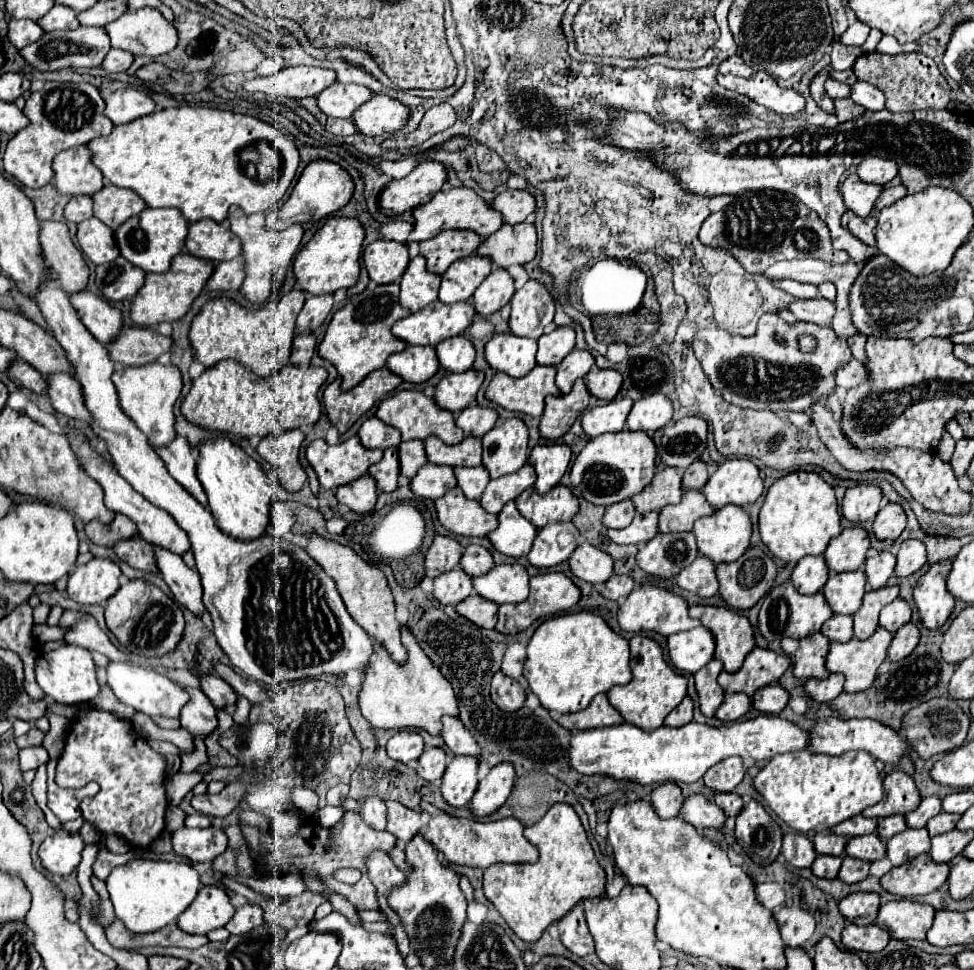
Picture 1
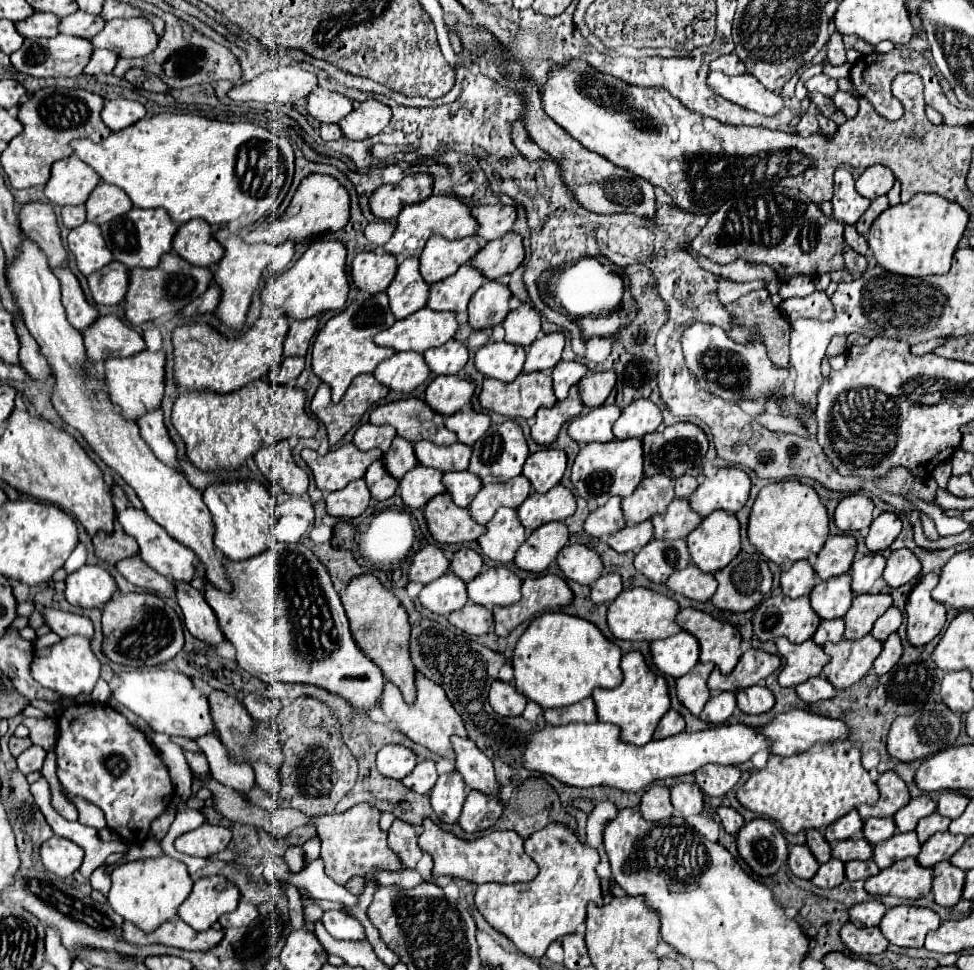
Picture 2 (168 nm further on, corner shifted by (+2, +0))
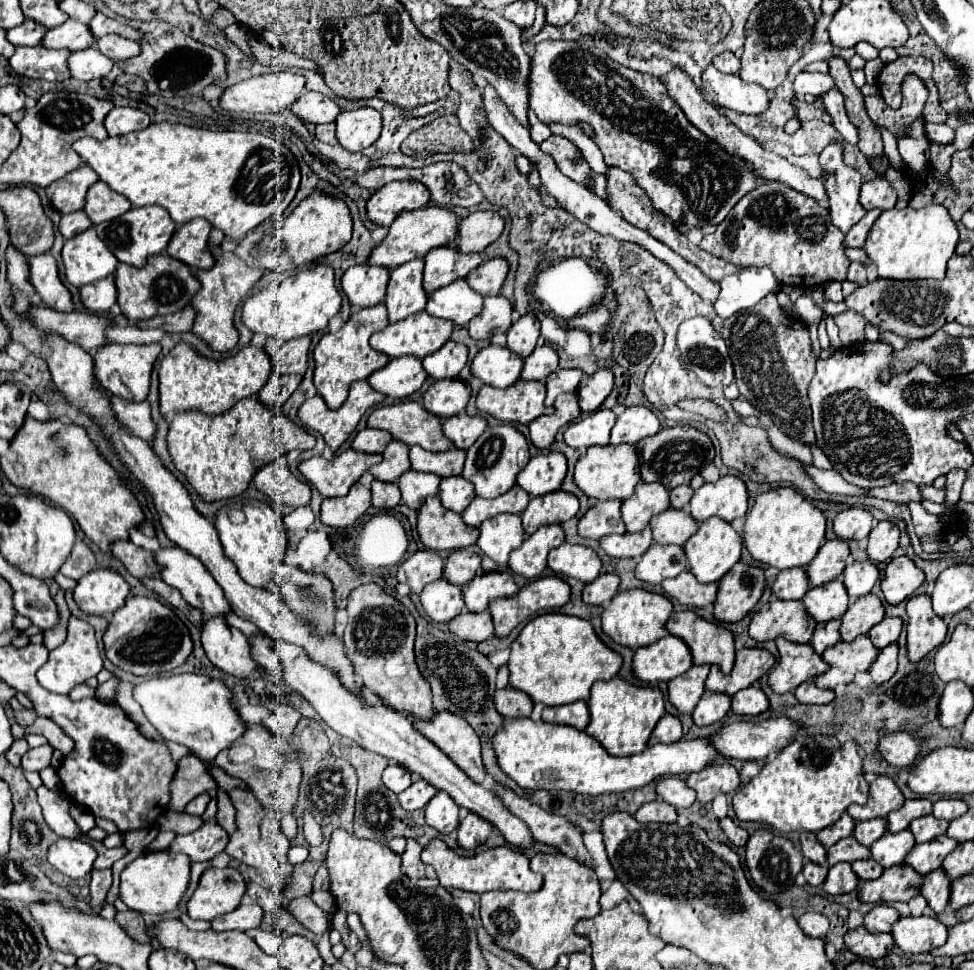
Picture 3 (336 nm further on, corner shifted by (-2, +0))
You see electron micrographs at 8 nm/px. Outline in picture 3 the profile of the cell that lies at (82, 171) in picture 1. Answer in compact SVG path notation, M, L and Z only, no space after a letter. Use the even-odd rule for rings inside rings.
M83 164L77 170L67 172L61 180L53 182L47 188L47 198L53 202L53 206L61 214L83 210L85 194L97 180L99 180L99 176L95 174L95 170L89 168L87 164Z

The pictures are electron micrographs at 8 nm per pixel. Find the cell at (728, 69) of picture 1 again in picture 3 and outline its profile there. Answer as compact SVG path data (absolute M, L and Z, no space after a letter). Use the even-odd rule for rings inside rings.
M723 52L719 54L715 60L713 60L713 66L721 72L727 72L727 74L737 74L739 72L739 58L733 54L733 52Z

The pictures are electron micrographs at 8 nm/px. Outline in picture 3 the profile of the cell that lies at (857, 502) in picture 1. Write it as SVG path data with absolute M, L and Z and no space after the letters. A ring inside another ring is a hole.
M847 508L835 516L833 530L843 540L861 540L873 528L873 516L865 508Z

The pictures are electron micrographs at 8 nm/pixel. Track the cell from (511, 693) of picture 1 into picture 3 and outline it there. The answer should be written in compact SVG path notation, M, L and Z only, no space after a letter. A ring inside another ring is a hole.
M511 686L501 688L495 692L493 696L495 700L495 708L501 716L505 718L521 718L521 716L529 716L533 702L527 694L523 694L521 690L515 690Z

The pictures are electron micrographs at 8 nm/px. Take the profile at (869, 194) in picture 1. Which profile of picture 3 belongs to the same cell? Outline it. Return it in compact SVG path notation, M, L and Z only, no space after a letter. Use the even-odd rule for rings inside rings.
M833 140L819 155L819 164L829 170L829 178L825 180L825 190L829 196L829 212L833 224L849 232L863 216L865 208L859 202L861 174L855 168L849 168L841 162L844 145L841 140Z

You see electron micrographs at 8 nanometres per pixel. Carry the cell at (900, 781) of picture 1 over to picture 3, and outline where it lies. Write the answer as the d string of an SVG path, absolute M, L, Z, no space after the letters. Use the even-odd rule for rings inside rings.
M877 776L877 780L871 782L869 788L869 800L867 804L851 804L847 812L855 820L873 820L873 818L885 818L889 812L899 810L905 802L901 790L897 788L895 780L891 776Z

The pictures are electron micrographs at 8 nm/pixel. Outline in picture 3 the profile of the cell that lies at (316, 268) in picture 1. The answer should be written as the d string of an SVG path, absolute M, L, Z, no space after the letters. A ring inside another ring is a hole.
M313 262L281 284L269 284L261 292L249 297L242 305L242 321L253 330L271 338L291 340L327 328L327 322L341 310L341 294L335 286L335 270L325 262Z

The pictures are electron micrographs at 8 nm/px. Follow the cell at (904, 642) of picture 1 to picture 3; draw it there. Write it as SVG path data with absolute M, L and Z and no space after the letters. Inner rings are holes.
M889 644L887 648L881 650L877 660L869 668L869 674L871 674L875 684L883 684L883 682L887 682L895 674L895 670L897 670L897 656L899 656L899 646L897 644Z

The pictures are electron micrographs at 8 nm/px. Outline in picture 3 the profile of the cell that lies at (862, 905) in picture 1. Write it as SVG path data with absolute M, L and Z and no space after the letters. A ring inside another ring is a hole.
M877 904L873 906L867 914L865 914L865 922L863 926L877 934L877 932L891 932L891 926L893 922L899 918L899 912L887 904Z

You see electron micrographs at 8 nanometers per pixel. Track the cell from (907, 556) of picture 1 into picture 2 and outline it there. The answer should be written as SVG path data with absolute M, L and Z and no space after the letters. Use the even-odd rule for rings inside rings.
M901 548L891 552L891 556L887 558L887 566L883 570L883 580L887 582L889 588L899 588L903 584L907 584L909 580L917 578L921 574L921 566L919 560L911 554L911 550Z

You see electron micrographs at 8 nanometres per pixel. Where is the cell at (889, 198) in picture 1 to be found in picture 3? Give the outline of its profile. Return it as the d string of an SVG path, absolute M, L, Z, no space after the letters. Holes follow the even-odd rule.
M869 210L845 236L845 246L853 246L853 248L863 248L865 238L873 226L873 222L879 218L881 210Z

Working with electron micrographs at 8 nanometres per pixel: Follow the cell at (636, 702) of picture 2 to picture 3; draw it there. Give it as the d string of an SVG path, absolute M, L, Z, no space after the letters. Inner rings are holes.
M615 676L609 682L595 682L587 704L591 712L591 722L585 732L597 738L607 748L607 752L615 756L631 756L643 752L655 724L665 714L665 700L659 688L635 686L621 676Z

